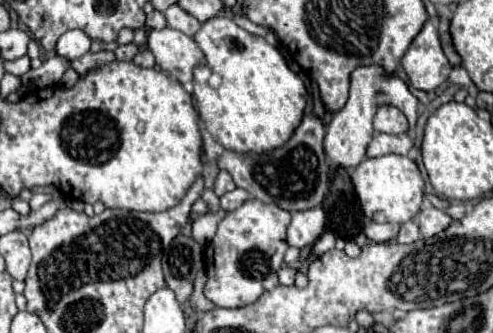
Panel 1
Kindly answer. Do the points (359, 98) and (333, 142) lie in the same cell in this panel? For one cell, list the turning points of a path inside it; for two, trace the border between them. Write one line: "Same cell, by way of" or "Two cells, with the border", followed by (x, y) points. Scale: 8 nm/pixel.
Same cell, by way of (332, 138)

